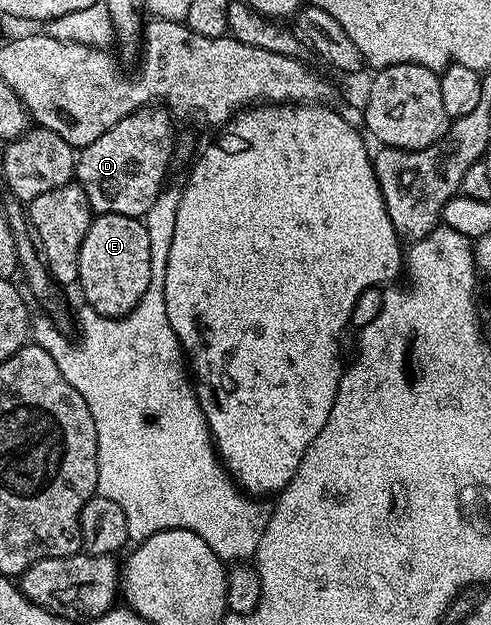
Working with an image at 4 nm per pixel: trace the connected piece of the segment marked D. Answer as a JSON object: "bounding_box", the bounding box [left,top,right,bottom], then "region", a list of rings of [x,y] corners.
{"bounding_box":[75,106,174,218],"region":[[[149,106],[140,108],[134,114],[122,118],[122,122],[114,122],[102,138],[90,142],[90,146],[79,149],[76,157],[75,183],[86,194],[93,213],[122,214],[143,218],[154,206],[158,194],[166,186],[164,178],[168,174],[168,167],[174,164],[174,135],[172,136],[173,117],[167,107]]]}

